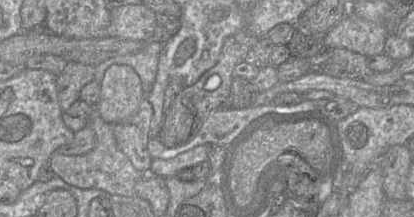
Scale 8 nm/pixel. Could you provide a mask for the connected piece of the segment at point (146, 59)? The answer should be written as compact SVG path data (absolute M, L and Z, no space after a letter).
M150 40L145 43L143 49L137 53L107 59L95 66L94 80L101 83L105 71L113 64L129 65L138 74L144 95L147 96L151 92L156 79L159 55L163 47L163 43Z

